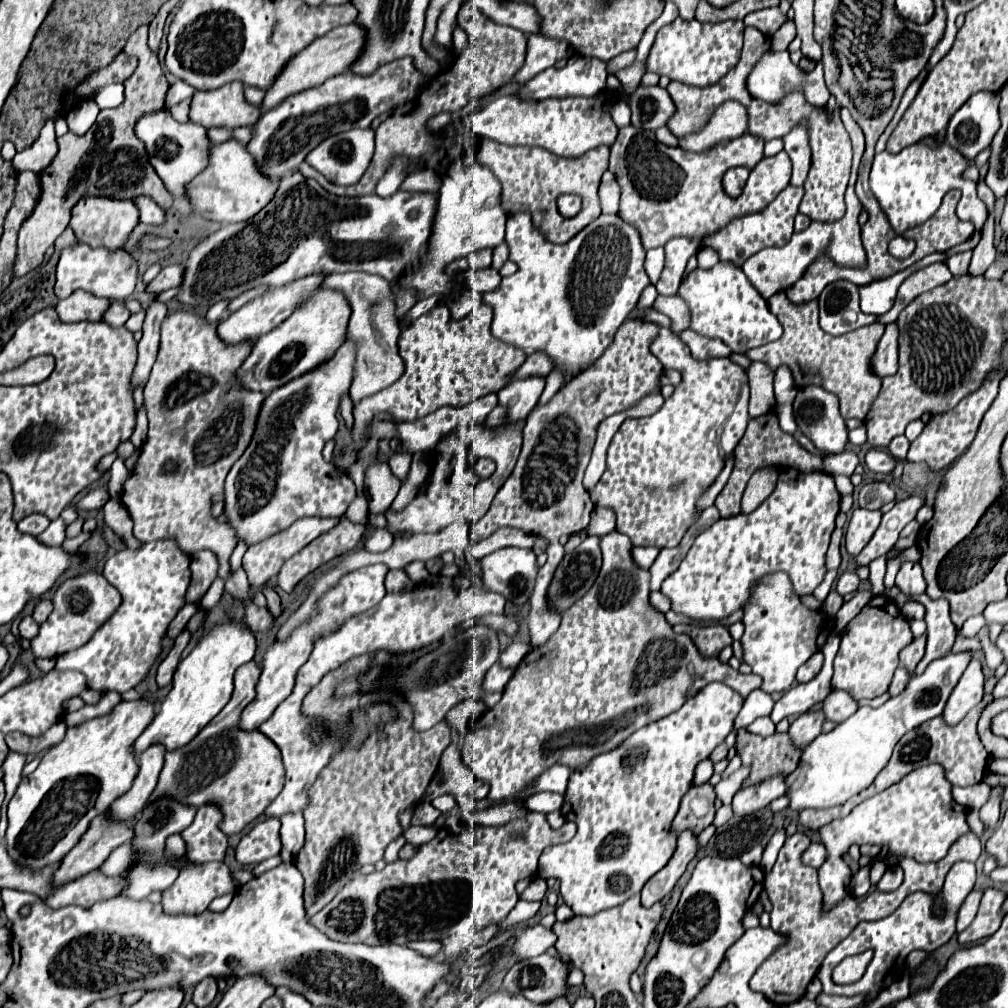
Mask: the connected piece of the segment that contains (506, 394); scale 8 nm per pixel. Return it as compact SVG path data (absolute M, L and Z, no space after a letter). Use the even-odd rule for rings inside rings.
M529 376L529 378L513 380L511 384L507 384L497 394L499 396L499 406L507 408L507 412L509 412L509 422L511 424L527 418L527 414L539 402L539 398L543 394L543 388L545 388L545 378Z

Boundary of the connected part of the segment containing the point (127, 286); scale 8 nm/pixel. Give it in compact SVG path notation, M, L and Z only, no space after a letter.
M73 244L61 252L57 264L57 282L55 282L55 296L67 298L75 290L91 292L99 298L109 300L125 300L137 282L137 262L129 256L129 252L119 250L111 252L107 248L89 248L87 244Z

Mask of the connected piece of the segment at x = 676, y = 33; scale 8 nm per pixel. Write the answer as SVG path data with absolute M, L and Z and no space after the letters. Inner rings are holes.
M673 20L663 26L647 58L647 70L659 76L669 76L689 86L709 86L721 80L737 62L743 46L745 24L741 20L727 20L717 24L699 24L697 20Z

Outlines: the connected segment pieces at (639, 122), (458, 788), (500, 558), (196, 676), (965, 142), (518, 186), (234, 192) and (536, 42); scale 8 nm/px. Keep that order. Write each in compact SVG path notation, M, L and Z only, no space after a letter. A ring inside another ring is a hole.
M639 86L627 104L631 108L631 126L639 130L657 130L675 112L673 100L661 86Z
M461 732L453 738L453 744L443 752L441 764L439 764L439 776L435 780L431 780L431 784L427 786L425 800L433 800L443 794L469 796L473 800L487 798L488 784L483 784L471 772L467 772L465 764L461 762L461 754L457 752L459 740L461 740Z
M505 548L481 560L483 586L505 596L515 606L525 606L535 588L539 566L533 550Z
M229 620L215 624L191 650L191 654L179 662L173 676L173 688L163 700L155 720L137 738L135 752L141 754L151 744L163 744L167 750L185 746L191 740L191 736L197 736L201 728L205 728L209 720L213 720L231 700L235 670L253 660L253 654L255 636L251 630Z
M999 92L973 94L951 118L945 142L973 160L985 150L1000 127Z
M493 140L477 142L477 158L481 164L489 166L491 172L499 178L503 186L501 204L507 214L529 212L533 216L533 224L555 244L565 244L579 230L583 230L591 220L601 216L599 206L599 180L609 166L609 148L595 148L579 158L561 158L543 148L529 146L503 146ZM561 194L577 194L583 198L583 210L575 218L563 218L557 212L557 196Z
M229 140L223 144L213 144L211 146L211 158L207 170L193 178L187 186L187 198L191 202L193 212L207 216L215 222L243 222L255 216L261 208L265 208L271 198L277 192L279 182L261 174L259 164L253 160L253 156L247 152L247 148L237 142Z
M531 34L527 38L527 58L521 66L521 70L513 76L511 84L525 84L527 80L531 80L535 74L551 68L557 60L561 58L569 58L571 54L571 46L563 40L551 40L545 36L537 36Z

